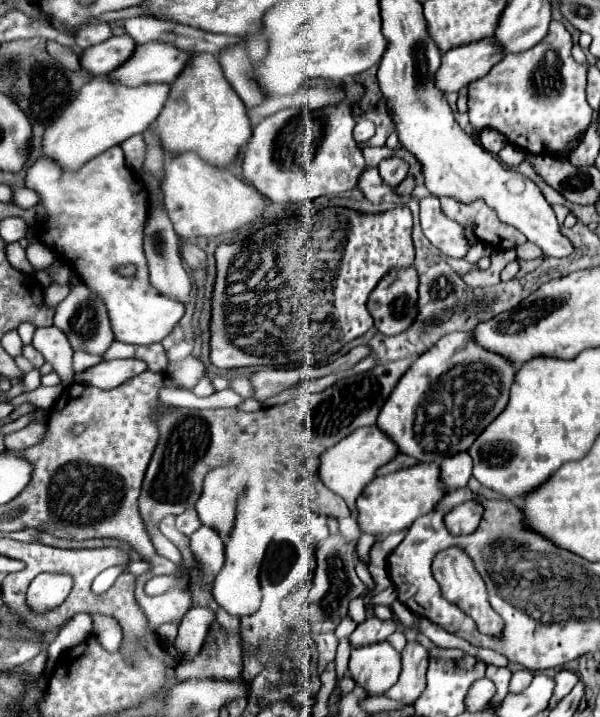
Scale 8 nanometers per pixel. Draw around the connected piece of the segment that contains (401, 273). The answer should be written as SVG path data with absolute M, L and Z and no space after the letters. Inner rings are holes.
M409 266L409 268L395 268L371 292L369 302L367 302L367 310L373 316L375 328L381 334L395 336L395 334L403 332L405 328L409 328L409 324L413 324L413 318L417 316L415 302L417 302L417 270L413 266Z

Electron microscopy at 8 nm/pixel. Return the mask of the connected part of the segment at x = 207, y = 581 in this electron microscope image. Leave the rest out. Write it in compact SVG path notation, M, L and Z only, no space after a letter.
M201 526L191 536L191 550L203 572L203 586L211 586L223 568L223 540L215 528Z

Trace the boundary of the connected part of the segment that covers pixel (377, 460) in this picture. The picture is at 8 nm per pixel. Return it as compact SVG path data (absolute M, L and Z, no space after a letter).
M377 426L357 428L357 432L349 434L345 440L341 440L333 448L329 448L325 454L321 454L319 474L321 474L321 480L325 482L327 488L331 488L335 494L343 496L343 500L347 502L347 506L351 510L353 520L357 520L357 508L355 508L357 496L373 480L375 470L379 466L387 464L389 460L393 460L397 454L399 454L397 444L385 432L381 432Z

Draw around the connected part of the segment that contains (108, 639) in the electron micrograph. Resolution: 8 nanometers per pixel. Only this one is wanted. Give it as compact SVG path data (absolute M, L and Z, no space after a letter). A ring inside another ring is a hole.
M93 616L93 634L101 640L107 650L117 650L121 646L121 626L109 616Z

